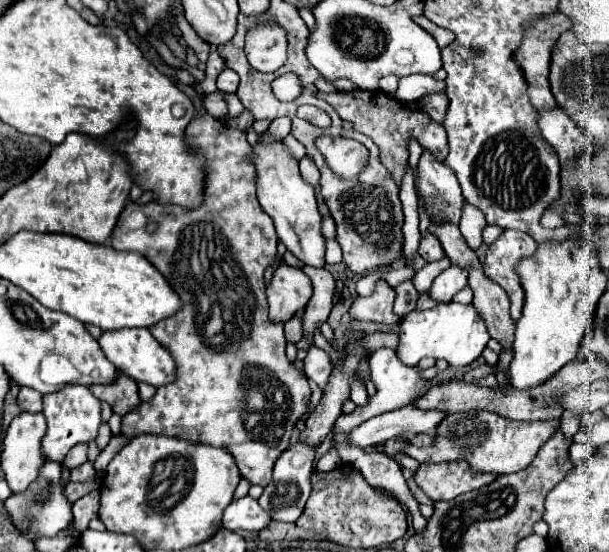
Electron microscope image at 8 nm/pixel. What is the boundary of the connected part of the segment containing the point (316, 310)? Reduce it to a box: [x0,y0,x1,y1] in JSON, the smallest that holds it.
[303,266,335,340]

